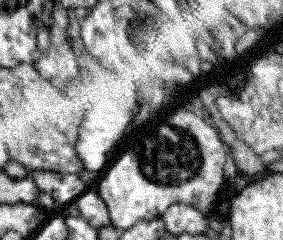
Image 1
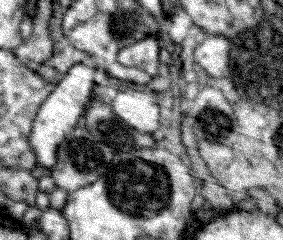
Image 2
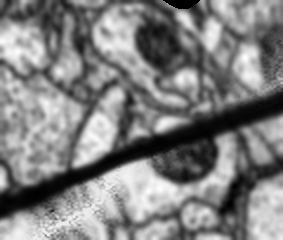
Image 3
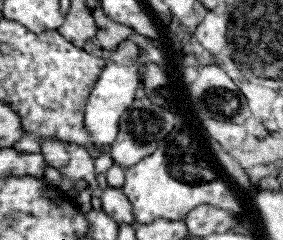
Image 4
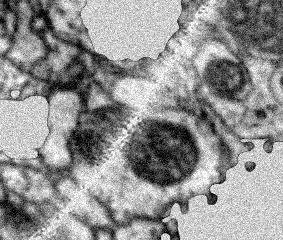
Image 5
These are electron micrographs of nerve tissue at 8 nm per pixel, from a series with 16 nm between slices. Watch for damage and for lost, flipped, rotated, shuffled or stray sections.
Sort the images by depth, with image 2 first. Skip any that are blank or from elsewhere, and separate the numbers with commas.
2, 1, 3, 4, 5

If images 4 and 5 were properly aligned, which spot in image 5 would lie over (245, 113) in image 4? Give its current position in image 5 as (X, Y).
(246, 88)

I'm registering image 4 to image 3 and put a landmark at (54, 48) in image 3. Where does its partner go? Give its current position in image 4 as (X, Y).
(66, 9)

